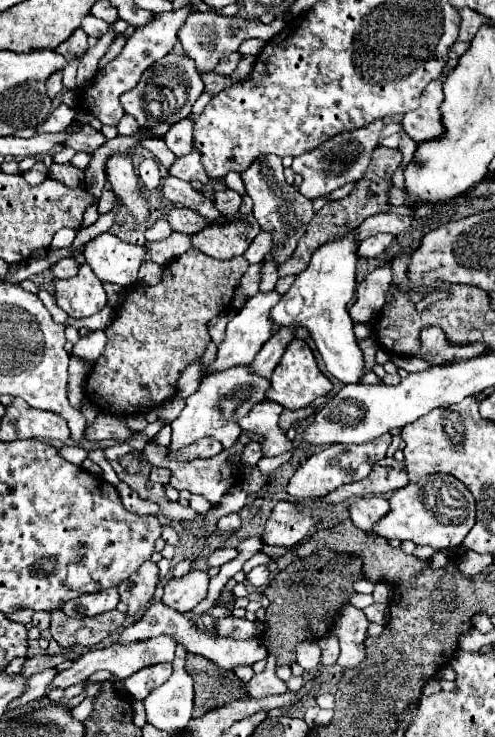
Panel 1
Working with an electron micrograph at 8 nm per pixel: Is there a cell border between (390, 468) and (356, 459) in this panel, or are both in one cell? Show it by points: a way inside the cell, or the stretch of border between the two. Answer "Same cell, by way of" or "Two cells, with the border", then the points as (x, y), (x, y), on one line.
Two cells, with the border (334, 492), (337, 488), (345, 486), (345, 484), (352, 484), (366, 478), (370, 471), (373, 470), (373, 466), (379, 460), (386, 457)

